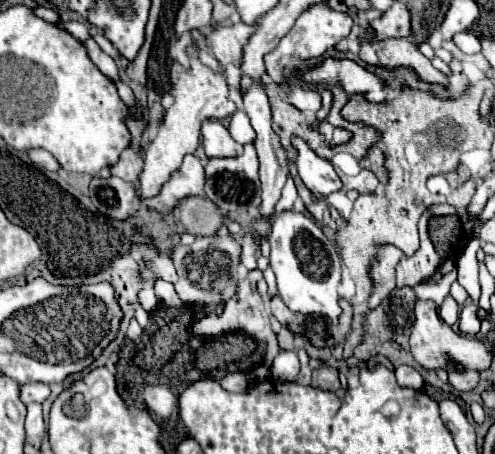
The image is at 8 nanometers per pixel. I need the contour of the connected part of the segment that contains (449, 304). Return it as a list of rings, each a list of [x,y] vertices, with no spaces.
[[[451,294],[443,300],[439,312],[441,312],[441,318],[443,318],[449,326],[453,326],[453,324],[457,322],[457,318],[459,318],[459,308],[457,308],[457,302],[453,300]]]

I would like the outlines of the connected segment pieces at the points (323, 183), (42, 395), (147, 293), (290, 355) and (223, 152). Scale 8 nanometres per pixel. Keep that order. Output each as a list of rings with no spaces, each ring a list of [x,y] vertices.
[[[293,136],[291,144],[295,148],[295,166],[299,178],[315,196],[329,196],[331,192],[341,188],[341,180],[329,160],[319,158],[299,136]]]
[[[41,382],[23,384],[19,396],[21,396],[21,400],[25,404],[29,404],[29,402],[43,402],[49,396],[49,388],[47,388],[47,384],[41,384]]]
[[[150,286],[143,287],[138,293],[138,298],[143,308],[145,308],[150,316],[152,316],[154,313],[153,309],[155,310],[158,306],[158,300],[154,289]]]
[[[281,349],[271,366],[271,375],[274,380],[281,382],[295,381],[300,370],[300,362],[295,352]]]
[[[205,120],[201,126],[203,148],[207,156],[239,156],[241,144],[237,144],[229,130],[219,120]]]

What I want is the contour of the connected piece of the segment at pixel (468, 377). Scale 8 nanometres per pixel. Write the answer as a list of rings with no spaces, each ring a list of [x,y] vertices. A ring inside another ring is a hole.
[[[469,370],[465,374],[449,372],[449,384],[455,386],[458,391],[472,391],[478,383],[479,373],[476,371]]]

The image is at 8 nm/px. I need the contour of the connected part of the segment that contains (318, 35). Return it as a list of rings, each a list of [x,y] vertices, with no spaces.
[[[317,2],[317,4],[311,4],[295,22],[295,26],[279,40],[277,48],[269,54],[265,54],[265,66],[267,66],[267,72],[269,76],[275,80],[275,82],[281,82],[283,80],[283,74],[281,74],[281,68],[277,66],[277,60],[285,58],[285,56],[295,56],[295,58],[301,58],[301,60],[309,60],[309,58],[317,58],[321,56],[325,50],[333,48],[339,40],[347,38],[349,32],[353,28],[353,18],[347,14],[347,12],[335,12],[331,10],[329,6],[325,6],[323,2]]]

